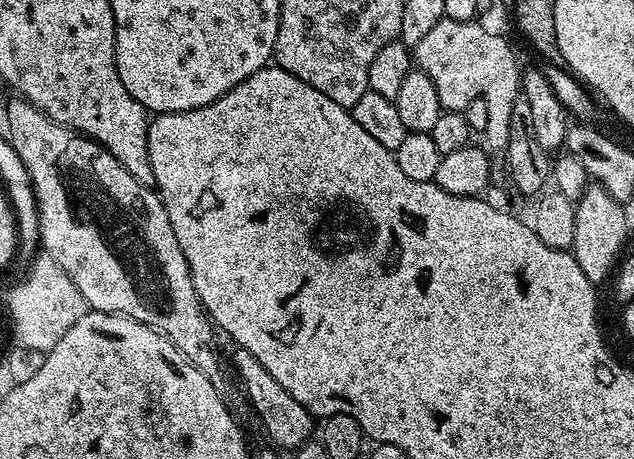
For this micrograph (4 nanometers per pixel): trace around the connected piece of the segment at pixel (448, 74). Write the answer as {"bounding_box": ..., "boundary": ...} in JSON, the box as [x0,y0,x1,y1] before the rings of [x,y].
{"bounding_box":[412,20,520,158],"boundary":[[[443,20],[412,49],[412,60],[417,71],[426,72],[436,86],[443,109],[447,112],[464,112],[472,99],[483,98],[488,106],[488,122],[480,133],[481,143],[491,157],[498,158],[508,146],[508,134],[512,126],[514,103],[520,99],[520,67],[510,44],[502,36],[481,28],[474,20]]]}

